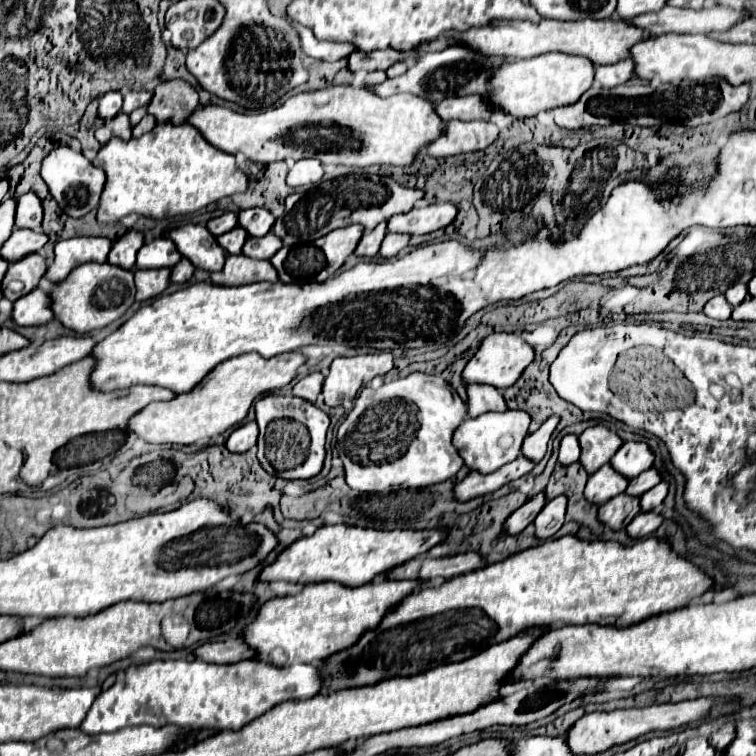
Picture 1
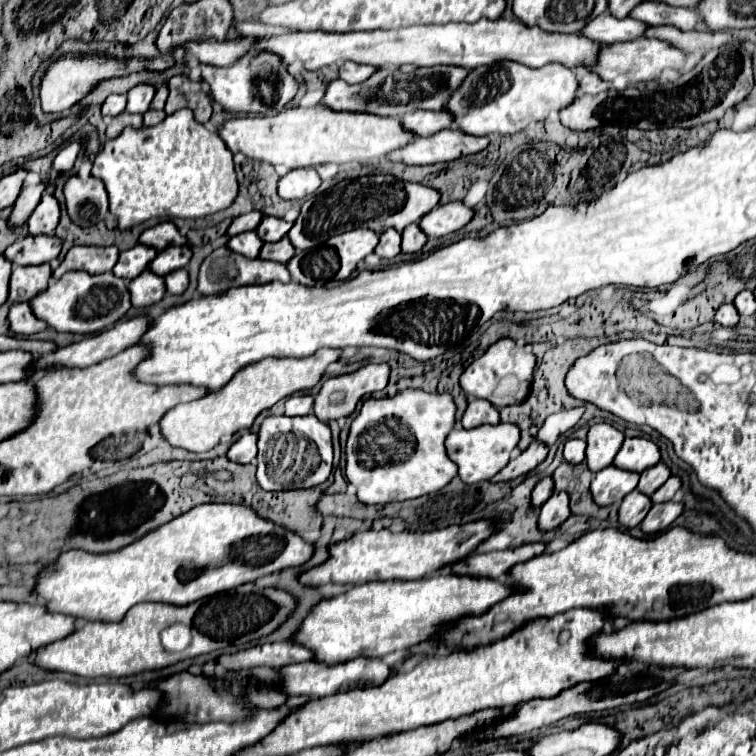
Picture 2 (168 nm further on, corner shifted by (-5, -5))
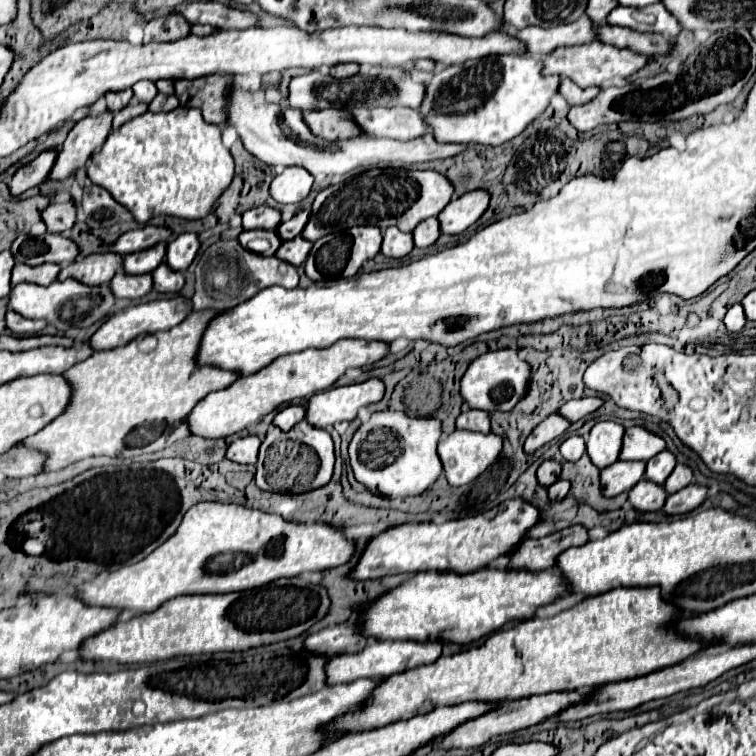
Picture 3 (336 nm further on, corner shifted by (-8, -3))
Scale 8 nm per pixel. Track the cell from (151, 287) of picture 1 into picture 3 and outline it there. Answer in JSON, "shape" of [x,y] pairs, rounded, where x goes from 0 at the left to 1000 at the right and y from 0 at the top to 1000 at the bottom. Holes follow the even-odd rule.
{"shape":[[[160,357],[160,360],[155,360],[149,365],[149,370],[144,373],[144,378],[147,378],[147,386],[152,389],[152,394],[173,394],[173,397],[181,397],[181,394],[189,394],[192,389],[200,386],[202,370],[200,370],[200,362],[173,365],[173,362],[165,362]]]}

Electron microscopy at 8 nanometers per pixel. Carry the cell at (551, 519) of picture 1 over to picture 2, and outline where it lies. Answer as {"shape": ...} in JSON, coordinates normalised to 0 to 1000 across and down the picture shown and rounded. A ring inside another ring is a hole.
{"shape":[[[733,651],[730,659],[714,672],[714,685],[712,685],[712,698],[717,704],[735,701],[743,696],[754,683],[751,672],[751,653],[749,651]]]}

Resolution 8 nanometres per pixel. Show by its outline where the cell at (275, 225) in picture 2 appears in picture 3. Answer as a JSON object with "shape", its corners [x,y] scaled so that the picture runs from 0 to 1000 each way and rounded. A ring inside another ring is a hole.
{"shape":[[[398,278],[398,280],[396,280],[396,283],[390,283],[385,291],[372,294],[372,296],[369,296],[369,302],[366,302],[369,312],[372,312],[374,317],[385,317],[385,315],[396,312],[396,310],[401,307],[401,302],[403,302],[403,296],[406,296],[406,291],[409,291],[409,283],[411,283],[411,278]]]}

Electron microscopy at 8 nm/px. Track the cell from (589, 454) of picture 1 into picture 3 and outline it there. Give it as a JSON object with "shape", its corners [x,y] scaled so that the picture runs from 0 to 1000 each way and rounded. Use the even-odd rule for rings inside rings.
{"shape":[[[790,558],[782,566],[779,582],[776,582],[776,601],[782,611],[787,611],[787,616],[798,622],[819,606],[824,571],[827,566],[816,558]]]}

